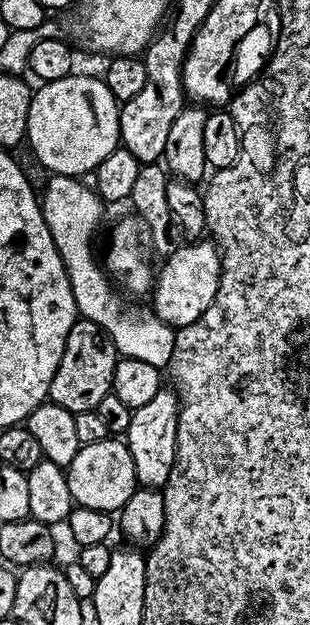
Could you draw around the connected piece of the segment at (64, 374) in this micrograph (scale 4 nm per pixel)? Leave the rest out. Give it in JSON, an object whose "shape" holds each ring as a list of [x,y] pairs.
{"shape":[[[83,318],[77,319],[66,338],[58,370],[54,370],[48,400],[74,413],[95,412],[98,402],[102,402],[102,398],[111,393],[117,359],[116,347],[109,336],[94,322]]]}

